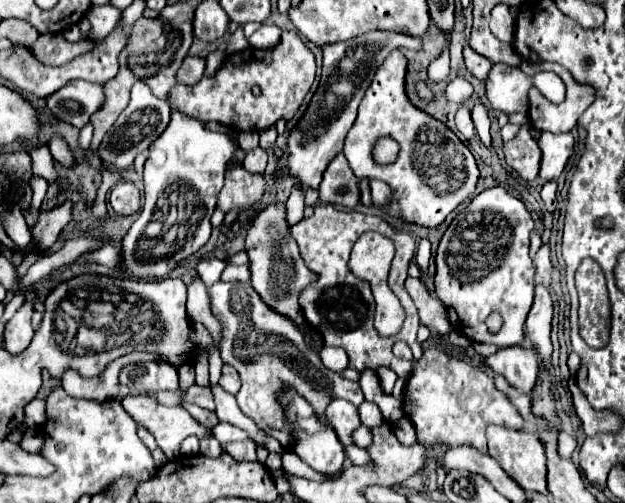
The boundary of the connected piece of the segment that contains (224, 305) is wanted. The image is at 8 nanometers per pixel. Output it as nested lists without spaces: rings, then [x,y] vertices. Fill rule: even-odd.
[[[217,282],[209,288],[209,296],[211,310],[223,326],[223,342],[219,348],[221,358],[241,376],[237,404],[245,416],[253,418],[261,430],[273,434],[281,444],[291,444],[291,428],[287,428],[287,420],[283,420],[283,404],[279,404],[283,384],[287,384],[287,388],[295,388],[295,392],[315,408],[315,414],[319,414],[323,424],[327,424],[323,408],[327,408],[333,398],[345,398],[349,402],[365,400],[359,382],[351,382],[339,372],[323,366],[319,354],[307,348],[303,330],[293,320],[271,312],[249,282]]]

